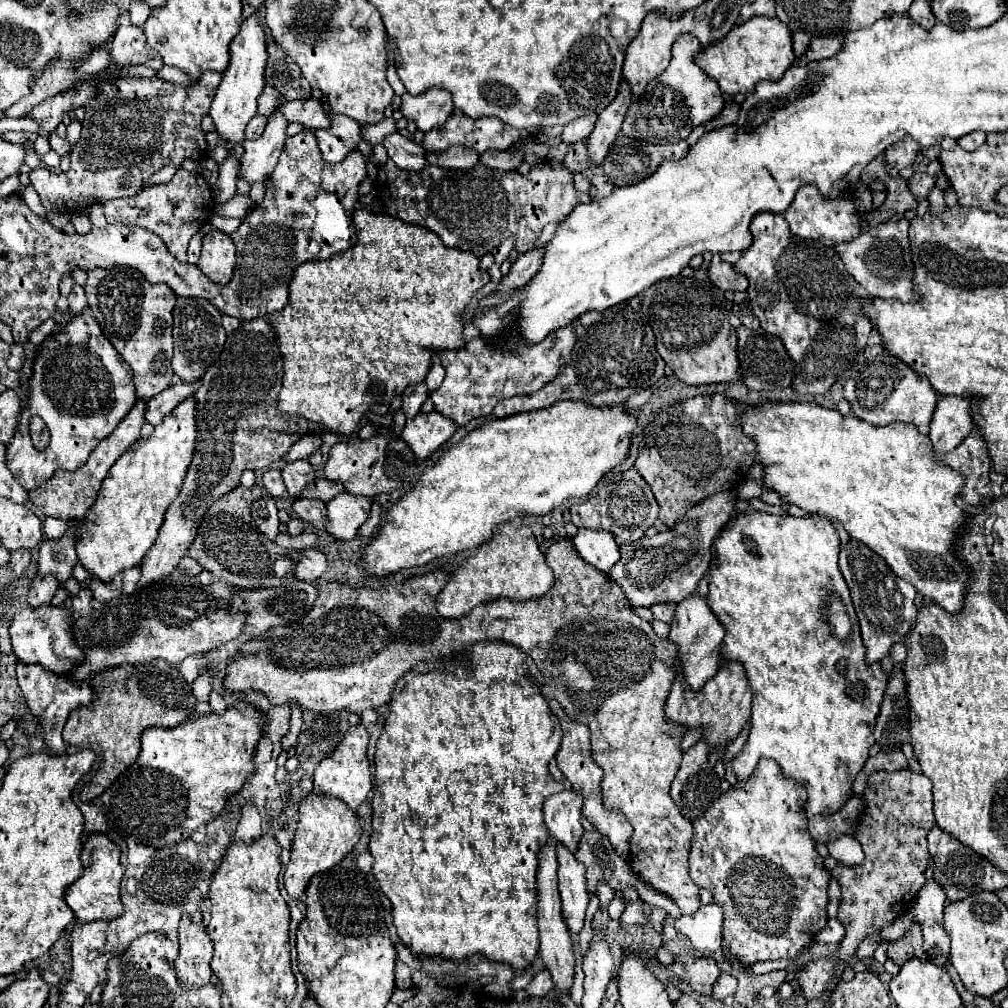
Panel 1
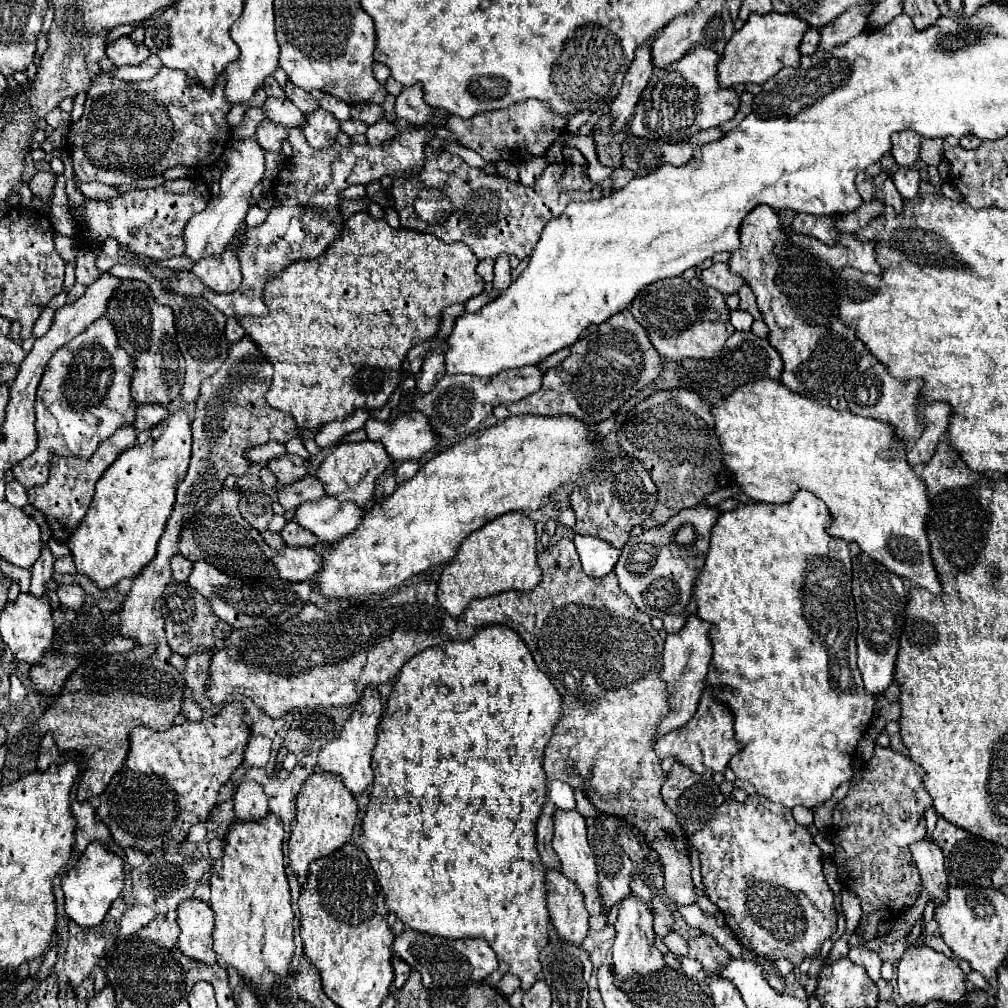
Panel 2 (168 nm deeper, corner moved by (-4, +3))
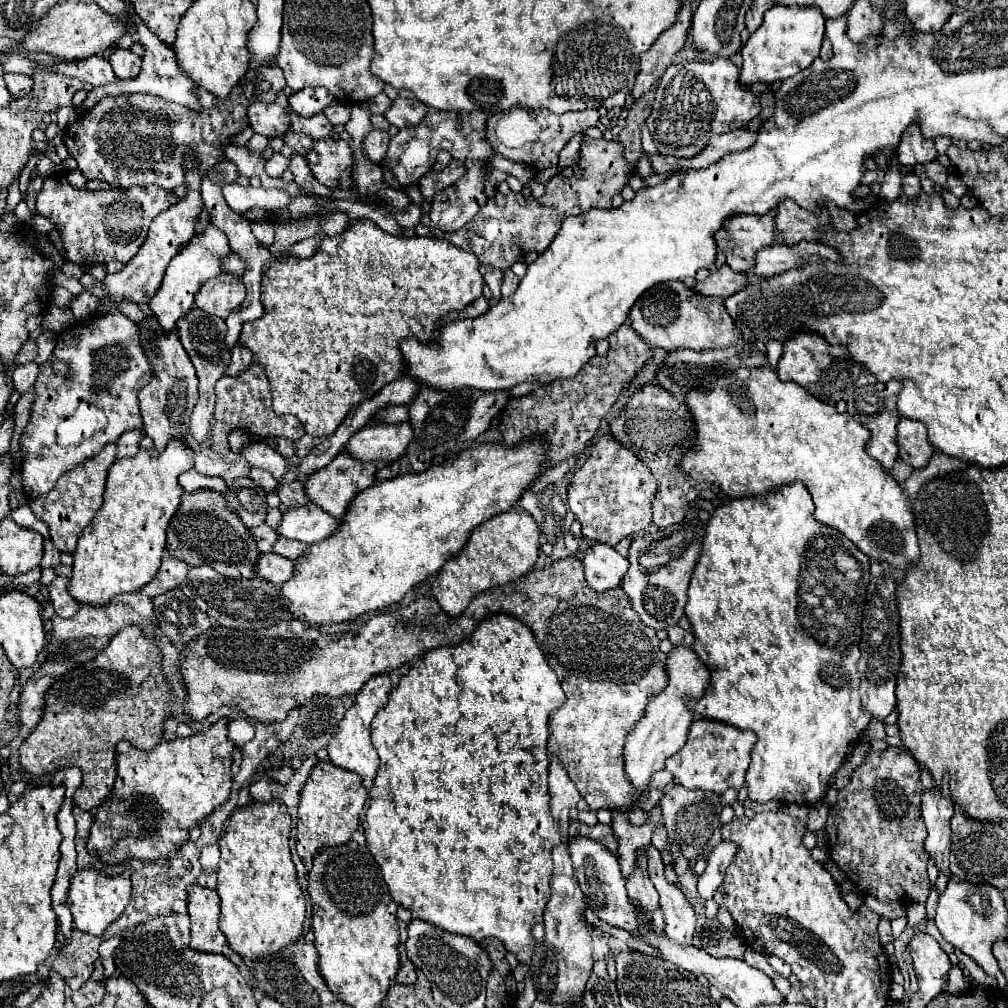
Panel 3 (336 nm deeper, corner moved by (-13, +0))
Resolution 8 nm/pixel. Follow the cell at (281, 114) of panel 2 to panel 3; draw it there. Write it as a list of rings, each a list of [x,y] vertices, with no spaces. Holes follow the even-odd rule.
[[[284,95],[284,103],[282,101],[274,101],[270,105],[264,103],[252,103],[248,107],[248,121],[254,133],[264,135],[268,139],[284,135],[286,127],[288,127],[288,119],[286,119],[286,95]]]

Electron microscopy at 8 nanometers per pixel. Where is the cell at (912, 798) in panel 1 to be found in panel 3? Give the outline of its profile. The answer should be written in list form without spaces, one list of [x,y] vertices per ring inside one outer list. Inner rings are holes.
[[[888,747],[884,751],[870,751],[864,759],[864,763],[860,767],[854,769],[850,783],[838,791],[838,803],[830,809],[828,821],[826,821],[826,835],[828,835],[828,853],[830,857],[836,861],[836,865],[850,875],[850,879],[856,883],[856,887],[864,893],[864,895],[872,895],[878,901],[896,901],[902,897],[902,901],[918,901],[918,903],[926,903],[928,893],[930,893],[930,881],[928,881],[928,873],[926,873],[926,861],[928,855],[924,851],[924,841],[926,841],[926,825],[922,821],[922,813],[920,813],[920,795],[922,795],[924,787],[920,781],[920,765],[912,759],[912,755],[908,755],[908,751],[904,747]],[[828,827],[834,827],[832,833],[828,833]]]

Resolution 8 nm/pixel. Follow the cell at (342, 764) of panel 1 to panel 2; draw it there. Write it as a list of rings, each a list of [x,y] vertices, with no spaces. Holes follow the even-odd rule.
[[[367,688],[365,696],[361,696],[361,700],[355,704],[351,718],[345,722],[339,738],[335,738],[329,746],[325,746],[319,752],[319,766],[323,768],[323,772],[329,774],[337,774],[341,776],[345,788],[353,794],[359,796],[361,792],[365,792],[365,788],[373,782],[373,768],[371,768],[371,754],[375,748],[375,740],[377,740],[377,724],[381,720],[383,714],[383,706],[379,700],[377,690]]]

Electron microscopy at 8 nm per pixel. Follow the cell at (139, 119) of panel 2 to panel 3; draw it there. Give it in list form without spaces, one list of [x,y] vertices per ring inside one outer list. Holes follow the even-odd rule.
[[[236,85],[230,99],[218,99],[216,95],[196,89],[202,103],[202,111],[194,113],[182,105],[158,99],[154,95],[118,95],[100,99],[90,111],[82,113],[64,135],[68,153],[76,159],[78,169],[88,179],[100,179],[112,187],[132,185],[160,185],[168,191],[182,185],[184,153],[194,147],[198,155],[200,171],[212,167],[224,157],[222,143],[230,143],[230,137],[248,127],[246,107],[250,101]]]

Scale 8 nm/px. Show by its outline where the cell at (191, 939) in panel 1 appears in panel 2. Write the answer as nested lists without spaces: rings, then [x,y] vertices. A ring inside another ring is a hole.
[[[185,900],[177,908],[177,924],[181,928],[179,934],[179,950],[201,962],[201,964],[215,964],[213,952],[213,912],[201,900]]]

